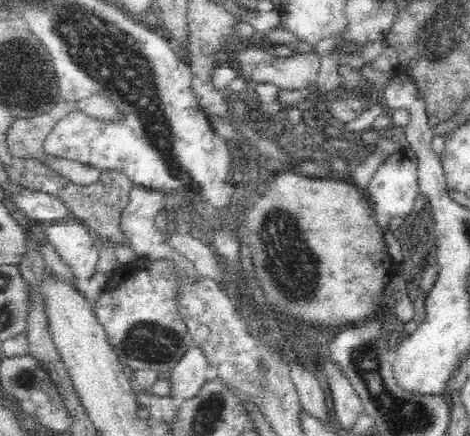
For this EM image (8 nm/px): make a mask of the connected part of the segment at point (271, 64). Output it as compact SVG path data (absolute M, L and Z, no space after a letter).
M249 44L248 48L233 58L233 63L241 77L250 83L272 83L278 88L287 89L289 91L299 91L301 89L311 89L310 95L314 94L317 88L317 77L320 71L320 57L311 49L307 49L305 53L295 53L289 58L271 57L260 48Z

